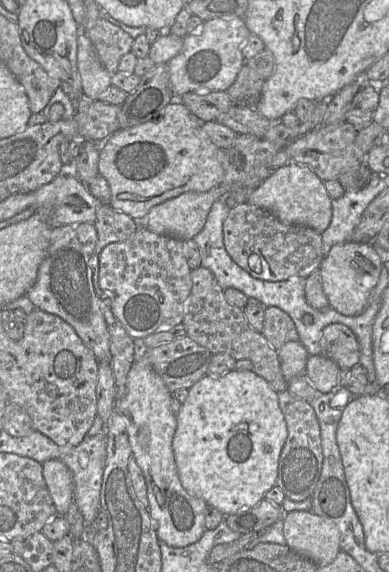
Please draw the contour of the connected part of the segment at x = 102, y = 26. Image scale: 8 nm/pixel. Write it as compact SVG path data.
M99 17L86 35L110 74L118 72L118 64L123 55L131 52L134 38L124 30Z

